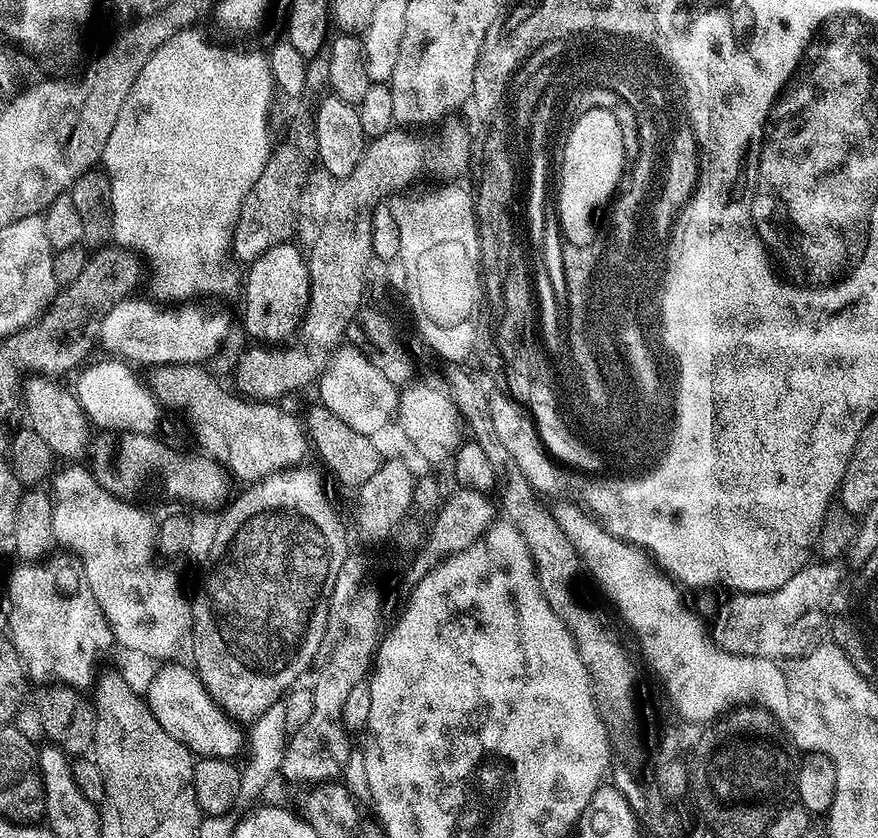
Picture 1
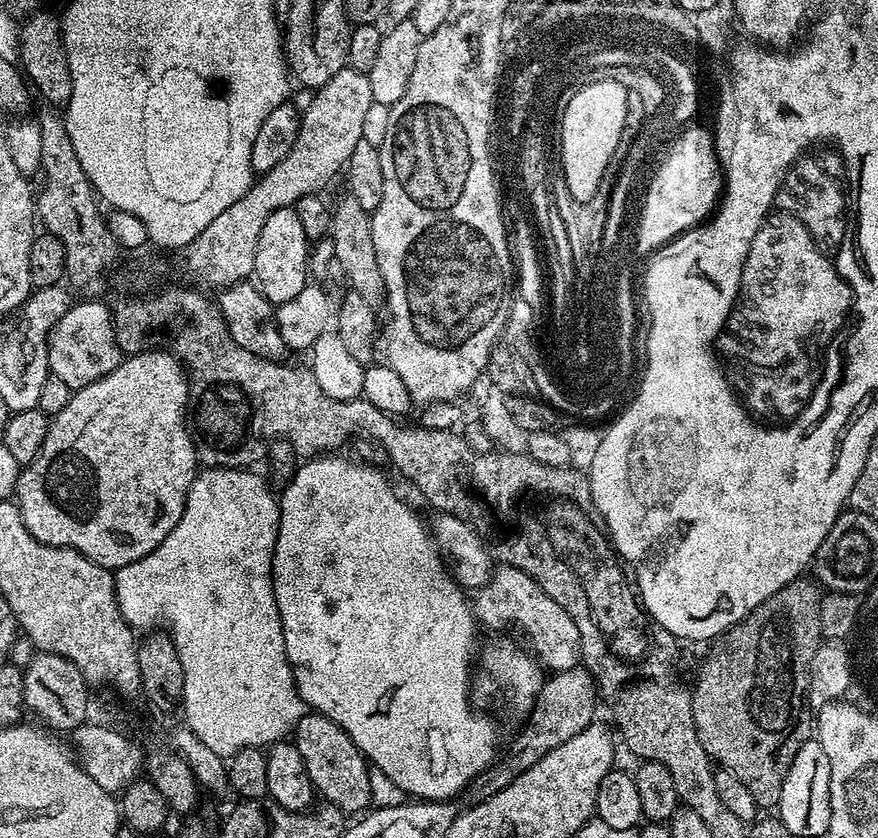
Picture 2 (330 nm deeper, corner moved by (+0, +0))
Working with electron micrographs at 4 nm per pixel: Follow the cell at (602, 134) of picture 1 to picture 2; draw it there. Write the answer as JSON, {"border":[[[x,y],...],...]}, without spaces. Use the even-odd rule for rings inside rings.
{"border":[[[605,82],[597,88],[588,88],[582,95],[569,102],[563,117],[562,132],[558,135],[558,155],[560,162],[568,163],[568,188],[575,201],[588,201],[598,190],[602,174],[606,172],[607,163],[614,158],[615,147],[622,136],[623,124],[630,115],[628,92],[613,82]]]}

